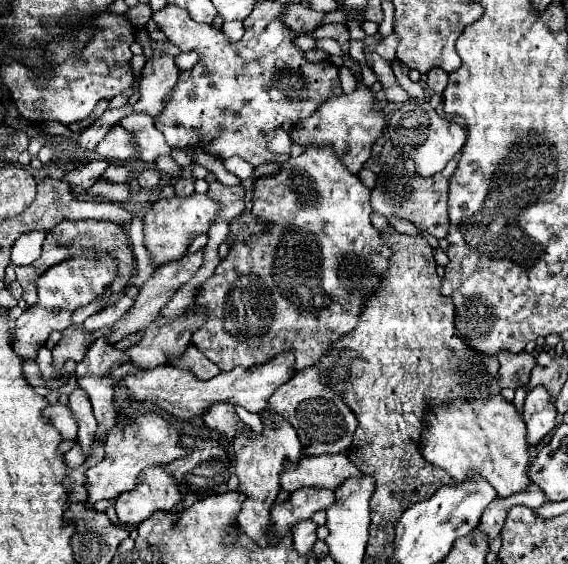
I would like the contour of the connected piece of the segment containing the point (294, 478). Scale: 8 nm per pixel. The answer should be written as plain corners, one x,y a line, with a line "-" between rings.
341,452
341,454
321,454
321,456
303,456
297,464
289,464
287,470
281,472
281,486
287,492
295,492
299,488
329,488
335,490
345,478
359,478
361,470

